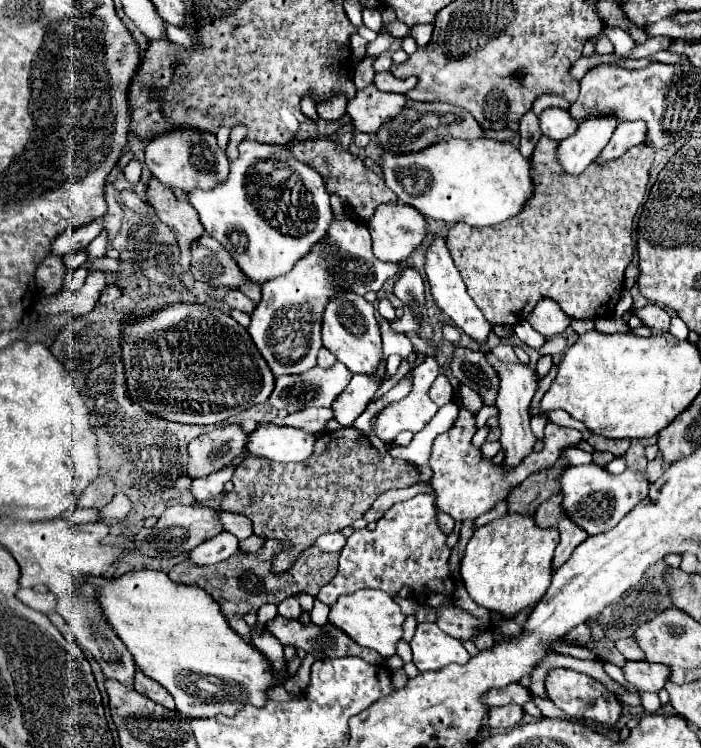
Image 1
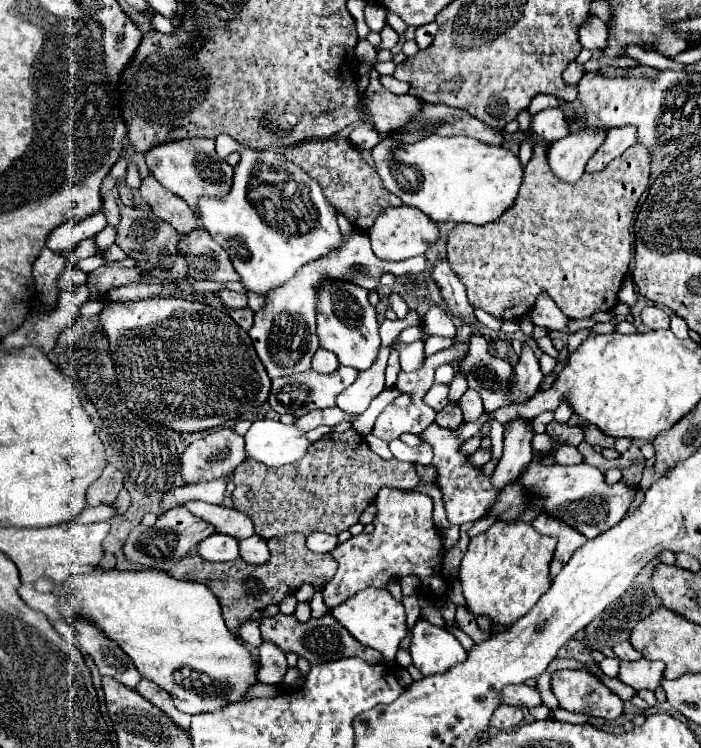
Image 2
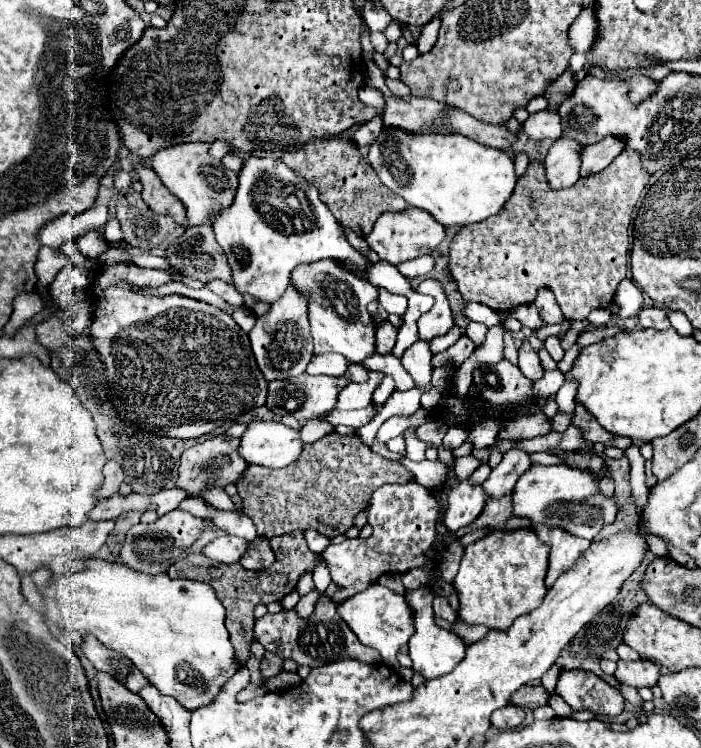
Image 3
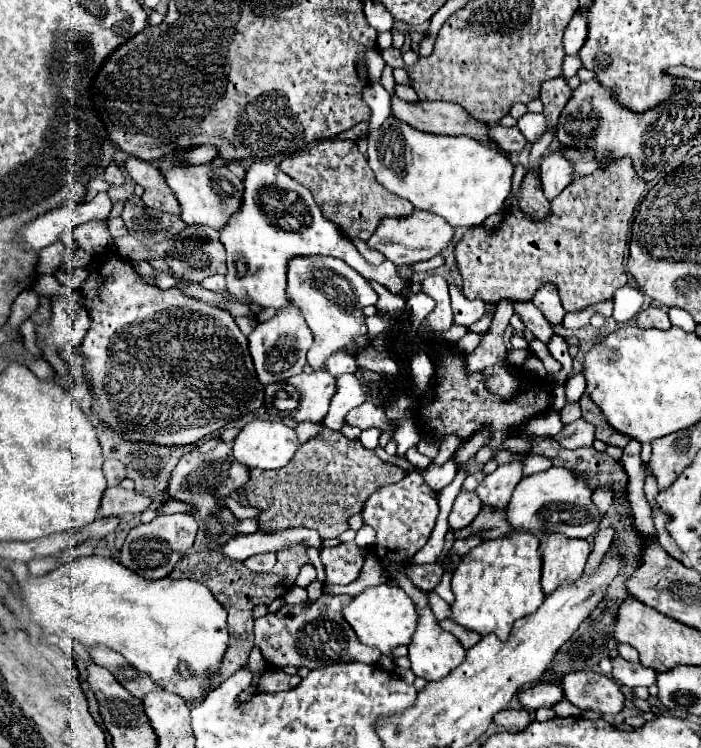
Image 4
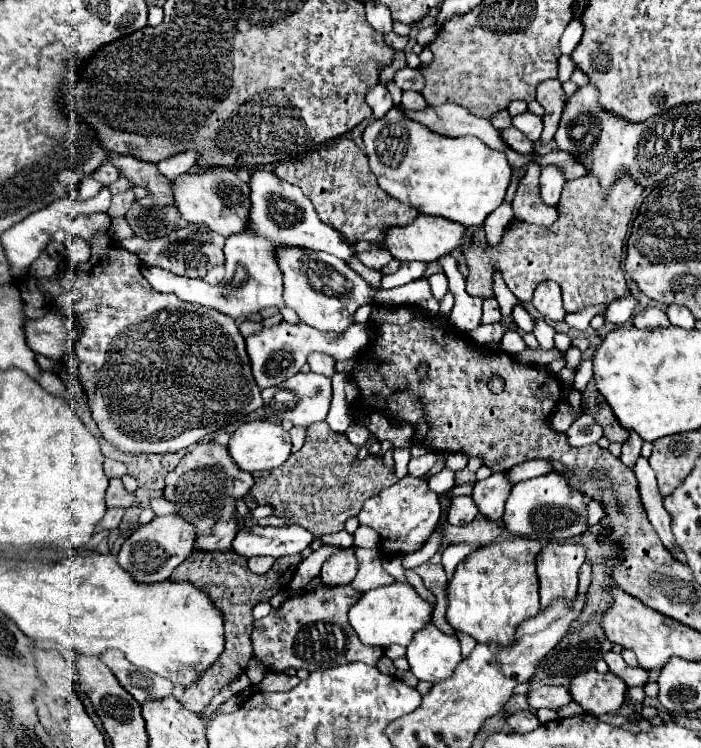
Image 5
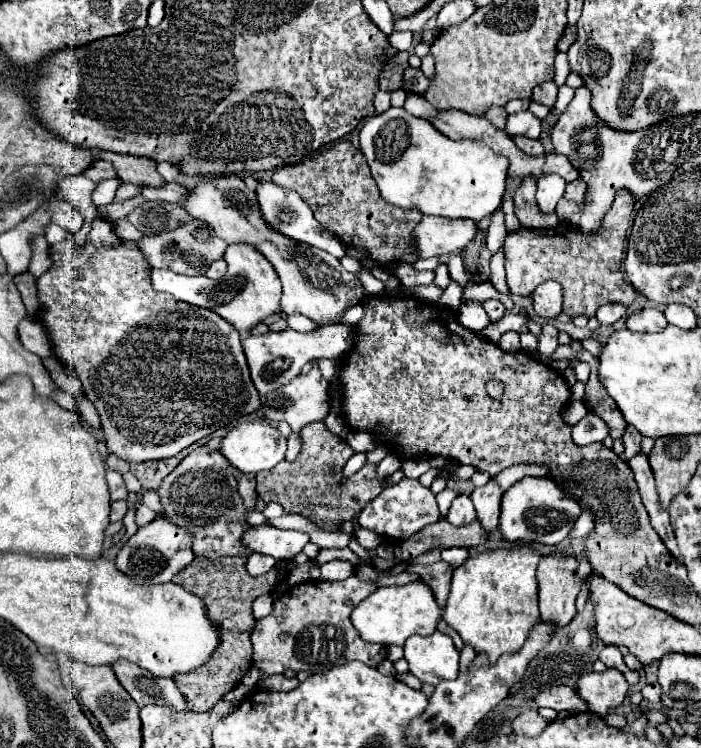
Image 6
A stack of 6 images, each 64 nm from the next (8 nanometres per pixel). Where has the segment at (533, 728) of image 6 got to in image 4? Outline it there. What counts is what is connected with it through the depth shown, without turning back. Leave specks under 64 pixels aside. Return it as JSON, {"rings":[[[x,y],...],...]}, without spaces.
{"rings":[[[524,708],[522,710],[502,710],[496,714],[494,722],[504,726],[506,730],[526,730],[532,724],[530,712]]]}

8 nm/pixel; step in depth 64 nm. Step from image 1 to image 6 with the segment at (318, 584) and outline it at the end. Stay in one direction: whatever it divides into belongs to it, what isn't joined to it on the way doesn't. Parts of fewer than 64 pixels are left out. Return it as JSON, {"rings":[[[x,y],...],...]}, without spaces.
{"rings":[[[226,556],[224,560],[208,560],[208,558],[194,558],[194,564],[184,568],[174,578],[174,584],[190,590],[190,580],[194,582],[194,594],[204,600],[206,614],[210,622],[214,622],[220,630],[220,644],[210,656],[206,664],[200,668],[186,672],[186,674],[176,674],[172,680],[180,688],[184,696],[188,696],[188,702],[196,712],[206,712],[210,710],[226,692],[234,690],[242,676],[250,670],[252,662],[252,642],[250,642],[250,632],[254,628],[254,614],[252,614],[252,602],[260,594],[270,594],[274,586],[284,578],[284,568],[280,568],[280,562],[264,576],[252,578],[246,574],[246,560],[240,560],[236,556]]]}

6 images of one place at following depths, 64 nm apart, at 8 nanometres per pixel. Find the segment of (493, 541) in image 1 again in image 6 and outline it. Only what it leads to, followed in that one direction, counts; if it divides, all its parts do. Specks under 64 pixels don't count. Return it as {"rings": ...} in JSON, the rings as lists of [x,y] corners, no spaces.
{"rings":[[[532,548],[488,550],[468,558],[454,570],[452,588],[444,610],[450,624],[478,654],[486,654],[496,664],[502,654],[518,652],[532,628],[540,622],[536,596],[536,566],[540,554]]]}

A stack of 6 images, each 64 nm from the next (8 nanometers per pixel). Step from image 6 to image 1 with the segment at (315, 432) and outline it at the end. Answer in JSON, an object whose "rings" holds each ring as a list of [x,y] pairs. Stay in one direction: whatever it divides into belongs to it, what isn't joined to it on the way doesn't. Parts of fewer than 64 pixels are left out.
{"rings":[[[342,428],[324,432],[316,440],[312,456],[304,462],[272,464],[256,456],[246,456],[236,466],[232,482],[234,490],[224,496],[222,510],[246,514],[252,520],[256,536],[276,538],[288,546],[288,550],[278,552],[274,558],[274,568],[282,572],[292,566],[296,554],[312,546],[316,536],[352,526],[382,492],[418,484],[420,472],[410,462],[378,454],[362,432]]]}

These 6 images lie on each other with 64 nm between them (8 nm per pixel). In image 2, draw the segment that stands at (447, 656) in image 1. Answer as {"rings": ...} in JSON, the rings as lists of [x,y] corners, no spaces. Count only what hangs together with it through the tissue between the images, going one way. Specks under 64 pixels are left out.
{"rings":[[[418,618],[412,628],[410,654],[414,666],[424,676],[442,674],[454,664],[466,660],[466,650],[462,648],[462,644],[446,628],[432,626],[424,618]]]}

